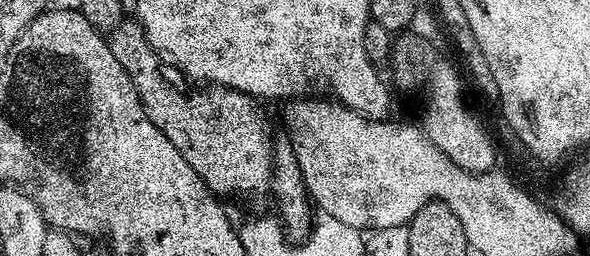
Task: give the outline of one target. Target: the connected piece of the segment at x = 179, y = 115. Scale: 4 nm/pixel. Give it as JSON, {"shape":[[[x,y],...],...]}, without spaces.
{"shape":[[[125,20],[110,34],[108,44],[110,52],[114,52],[118,64],[126,68],[126,72],[132,77],[140,99],[147,109],[147,115],[155,126],[160,129],[162,136],[182,152],[186,164],[202,176],[202,180],[213,194],[265,194],[269,193],[272,184],[272,164],[274,161],[274,137],[272,138],[272,126],[268,123],[268,114],[263,110],[261,103],[250,94],[243,94],[237,90],[228,90],[224,86],[212,86],[207,94],[207,89],[184,90],[180,83],[181,75],[175,69],[160,70],[161,55],[148,42],[144,29],[135,20]]]}

